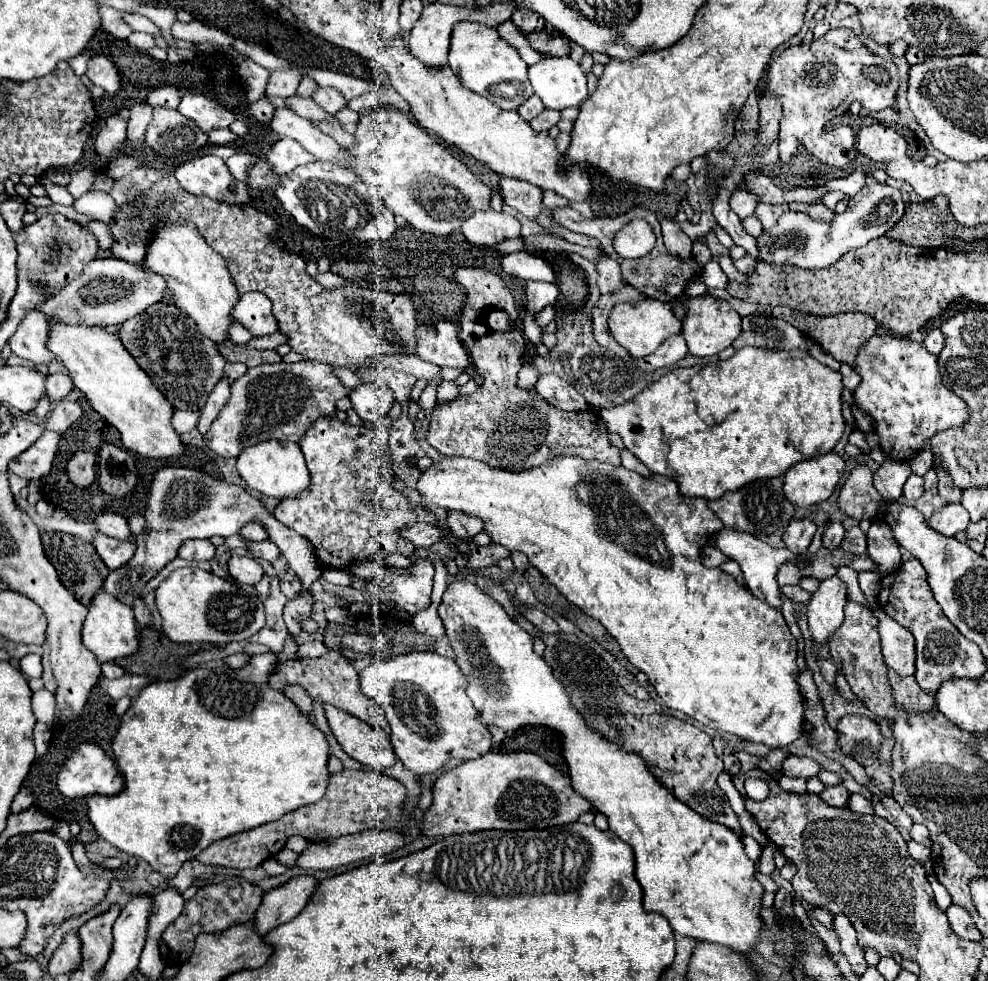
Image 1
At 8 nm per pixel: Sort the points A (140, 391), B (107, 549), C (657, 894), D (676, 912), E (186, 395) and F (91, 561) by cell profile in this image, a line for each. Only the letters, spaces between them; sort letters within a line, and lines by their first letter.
A
B
C D
E
F

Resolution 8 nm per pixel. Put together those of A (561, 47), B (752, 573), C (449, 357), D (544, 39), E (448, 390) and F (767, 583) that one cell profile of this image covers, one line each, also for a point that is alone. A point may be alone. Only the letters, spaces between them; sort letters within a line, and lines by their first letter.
A D
B F
C
E

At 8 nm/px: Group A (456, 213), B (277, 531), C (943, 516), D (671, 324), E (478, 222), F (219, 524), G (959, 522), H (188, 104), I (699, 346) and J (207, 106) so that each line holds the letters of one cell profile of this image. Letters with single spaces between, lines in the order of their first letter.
A
B F
C G
D
E
H J
I

